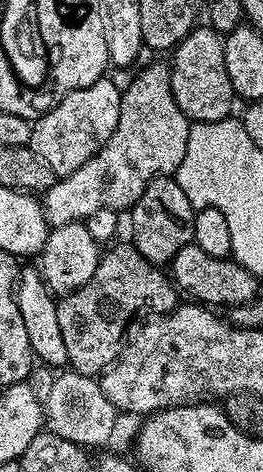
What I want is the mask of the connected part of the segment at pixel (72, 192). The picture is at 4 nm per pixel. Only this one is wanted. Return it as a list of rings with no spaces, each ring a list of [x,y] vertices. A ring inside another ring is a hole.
[[[163,63],[141,69],[122,93],[117,130],[113,130],[109,142],[101,146],[85,166],[77,166],[73,174],[58,177],[55,184],[42,193],[43,213],[51,228],[85,222],[89,214],[97,210],[111,208],[118,213],[129,210],[153,178],[174,177],[181,166],[185,146],[189,146],[192,121],[173,98],[170,67]]]

